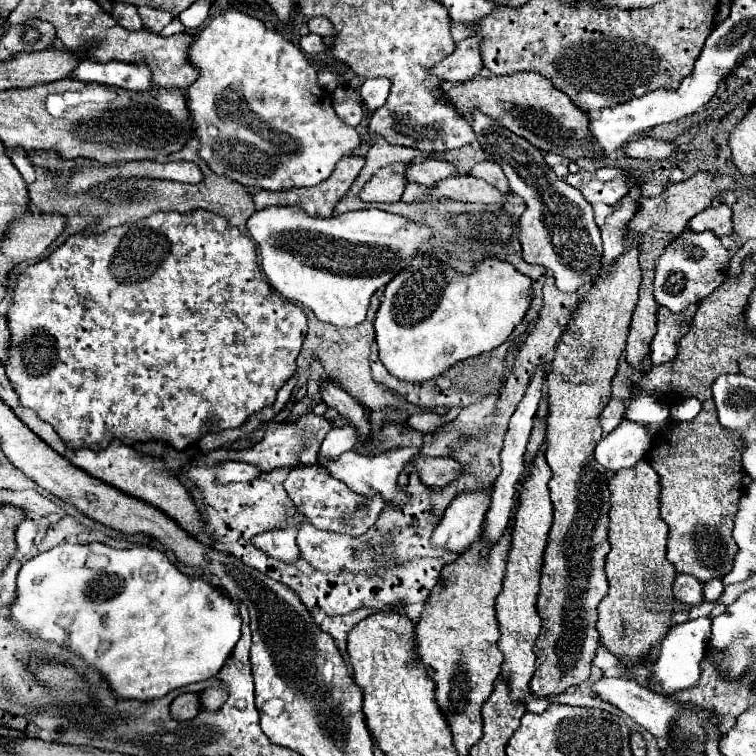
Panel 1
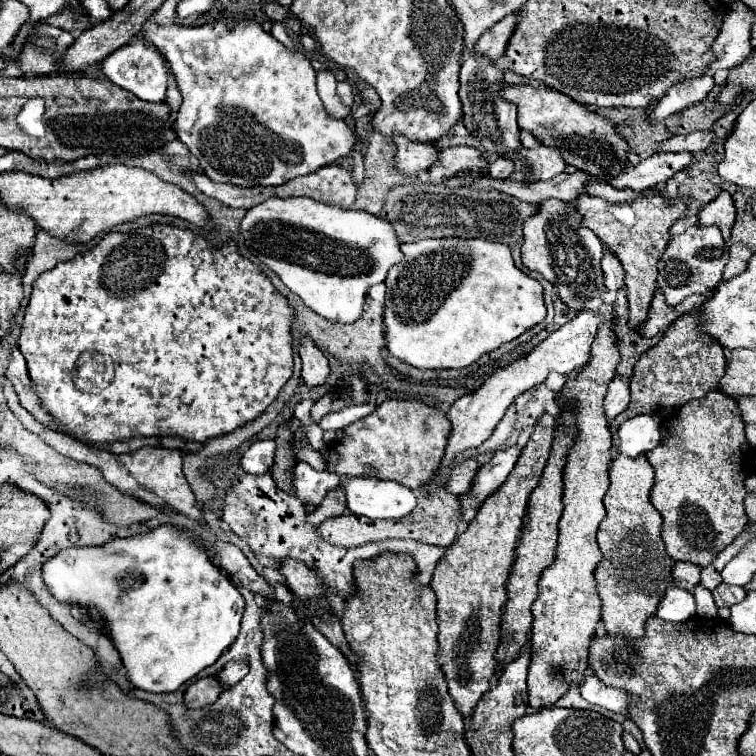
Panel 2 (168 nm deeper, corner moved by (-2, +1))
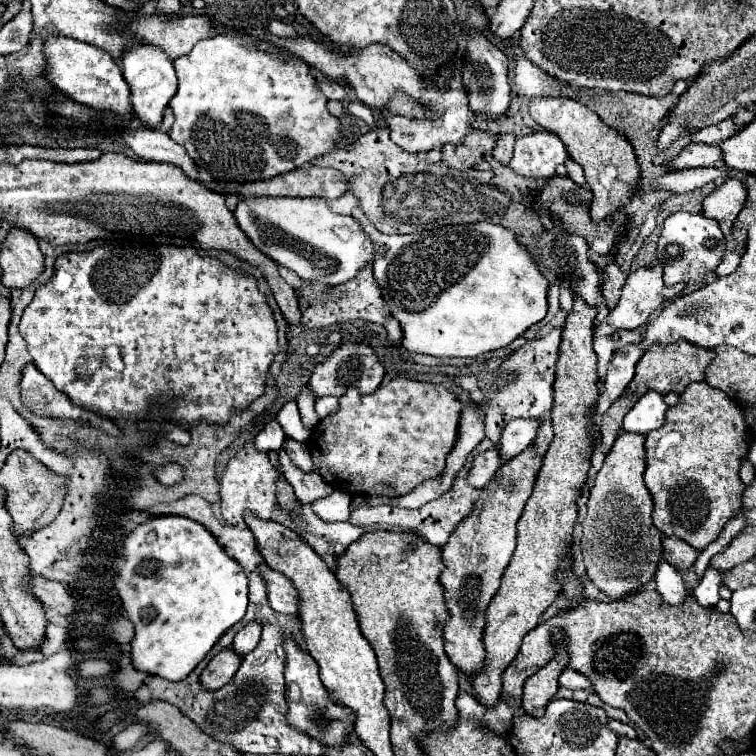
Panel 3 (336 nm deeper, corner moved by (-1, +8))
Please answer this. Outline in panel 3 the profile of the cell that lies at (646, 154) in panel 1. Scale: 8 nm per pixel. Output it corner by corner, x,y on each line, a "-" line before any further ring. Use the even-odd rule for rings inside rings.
727,118
723,122
719,122
717,126
709,126
709,128
701,128
697,132
691,134
691,142
703,142
703,144
721,144
723,140
727,140
729,136
733,136
737,132
737,124

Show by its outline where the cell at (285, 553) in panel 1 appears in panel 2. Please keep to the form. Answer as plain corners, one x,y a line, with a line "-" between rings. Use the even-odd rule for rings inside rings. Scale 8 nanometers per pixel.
334,489
334,491
326,493
324,501
316,507
316,511
308,515
308,521
312,525
320,525
328,517
338,517
338,515
344,515
344,513
346,513
346,497
344,497
344,491

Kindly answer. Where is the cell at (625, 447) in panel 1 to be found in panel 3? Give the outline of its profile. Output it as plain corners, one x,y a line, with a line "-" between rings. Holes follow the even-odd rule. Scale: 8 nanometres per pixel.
649,390
645,396
639,398
639,402
623,418
623,430
649,434
651,430
661,428
665,410
667,410
667,404
663,402
663,396
659,392

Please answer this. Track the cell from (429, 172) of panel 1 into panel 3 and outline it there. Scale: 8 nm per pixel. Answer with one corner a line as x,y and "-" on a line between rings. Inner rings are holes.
473,130
459,144
443,146
441,162
451,168
457,168
457,170
471,170
477,164
493,160
493,146
495,146
493,134

